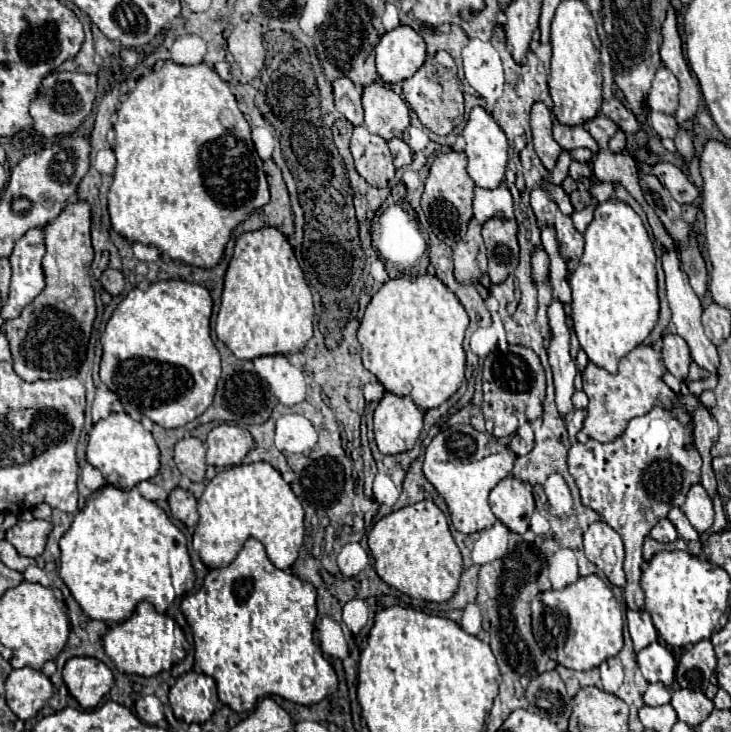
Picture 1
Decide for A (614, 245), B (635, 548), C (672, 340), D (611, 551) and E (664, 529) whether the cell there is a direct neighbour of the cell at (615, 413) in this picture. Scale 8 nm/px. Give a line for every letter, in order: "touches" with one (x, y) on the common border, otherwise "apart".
A: touches (618, 363)
B: touches (639, 416)
C: touches (662, 358)
D: apart
E: apart

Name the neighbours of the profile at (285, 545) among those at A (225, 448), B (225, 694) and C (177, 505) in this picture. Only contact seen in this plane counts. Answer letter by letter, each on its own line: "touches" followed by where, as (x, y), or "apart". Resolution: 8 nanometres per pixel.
A: touches (230, 466)
B: touches (265, 551)
C: touches (198, 515)

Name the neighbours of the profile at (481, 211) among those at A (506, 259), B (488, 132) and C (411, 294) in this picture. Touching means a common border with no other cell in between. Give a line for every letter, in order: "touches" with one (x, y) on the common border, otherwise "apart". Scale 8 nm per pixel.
A: touches (497, 216)
B: touches (489, 188)
C: apart

